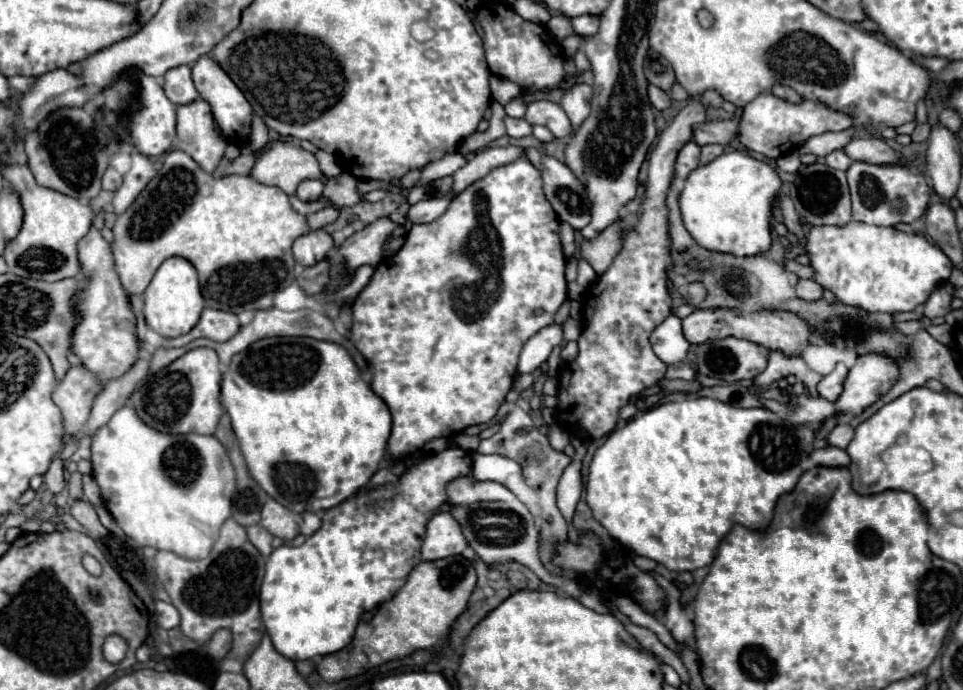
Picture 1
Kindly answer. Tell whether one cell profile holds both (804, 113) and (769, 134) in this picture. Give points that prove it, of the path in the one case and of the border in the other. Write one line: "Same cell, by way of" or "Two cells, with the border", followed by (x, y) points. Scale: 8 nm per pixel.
Same cell, by way of (790, 119), (778, 138)

